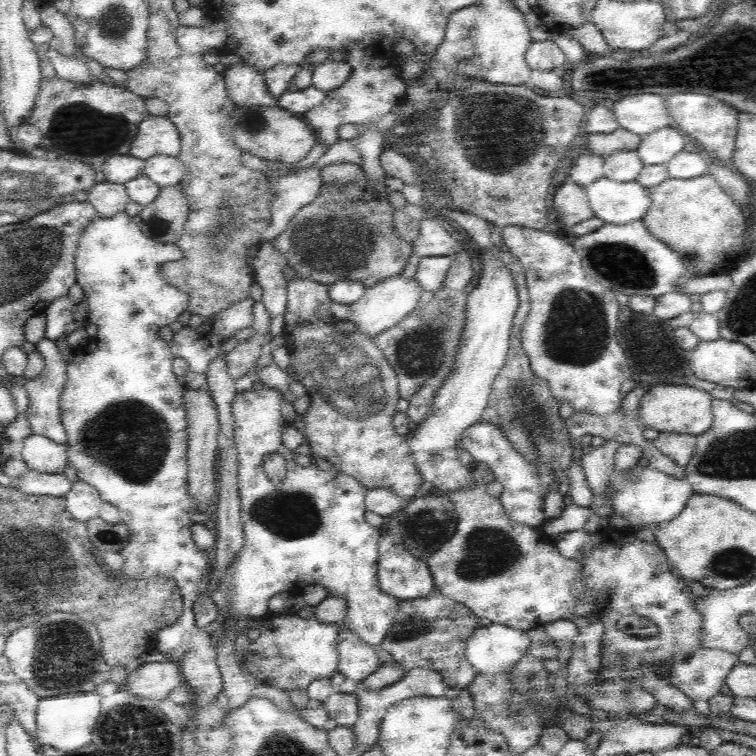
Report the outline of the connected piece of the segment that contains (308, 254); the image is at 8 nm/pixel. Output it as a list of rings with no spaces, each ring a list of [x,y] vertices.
[[[365,174],[362,180],[353,183],[350,188],[346,188],[345,186],[337,188],[336,186],[331,186],[323,182],[320,193],[318,194],[318,197],[314,199],[314,202],[310,202],[310,204],[302,206],[302,208],[294,215],[294,218],[290,220],[288,226],[286,226],[286,230],[271,240],[272,245],[286,255],[286,262],[288,266],[291,266],[296,271],[296,276],[298,278],[306,278],[313,280],[314,282],[327,285],[331,285],[333,282],[339,281],[340,279],[348,278],[360,281],[365,288],[370,288],[371,286],[377,285],[378,282],[386,280],[386,278],[392,278],[394,276],[398,276],[398,274],[402,274],[404,266],[408,264],[408,258],[413,255],[413,241],[406,241],[405,238],[397,236],[396,232],[394,232],[394,229],[390,232],[390,234],[386,234],[386,236],[381,236],[381,234],[377,232],[377,224],[381,223],[382,221],[392,221],[391,216],[395,212],[395,209],[390,205],[390,203],[388,203],[387,194],[389,192],[386,189],[385,178],[386,176],[384,176],[384,182],[382,182],[380,187],[374,187],[373,182],[368,180],[368,177]]]

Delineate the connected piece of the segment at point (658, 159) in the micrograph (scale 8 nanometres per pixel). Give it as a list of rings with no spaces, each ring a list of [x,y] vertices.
[[[672,125],[641,137],[636,151],[645,165],[666,165],[688,142],[687,137]]]

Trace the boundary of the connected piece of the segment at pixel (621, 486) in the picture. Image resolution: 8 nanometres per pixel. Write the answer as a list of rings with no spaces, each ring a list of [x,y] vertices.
[[[644,462],[634,469],[622,472],[615,470],[614,478],[610,480],[608,487],[616,489],[616,493],[611,495],[612,510],[630,523],[628,530],[631,531],[639,525],[656,530],[656,526],[660,526],[662,522],[676,518],[678,512],[686,506],[686,500],[695,493],[685,478],[670,476],[661,470],[649,467]]]

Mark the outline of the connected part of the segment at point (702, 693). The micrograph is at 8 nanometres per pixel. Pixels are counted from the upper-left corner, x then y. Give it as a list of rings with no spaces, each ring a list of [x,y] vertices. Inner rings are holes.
[[[700,646],[690,658],[671,663],[662,675],[690,700],[710,700],[726,684],[739,654]]]

